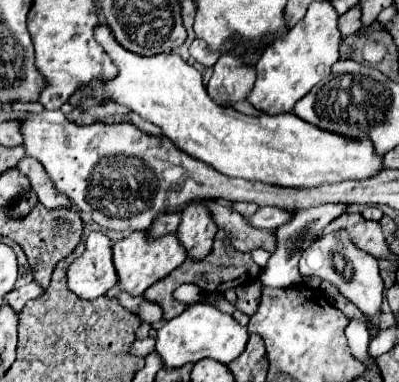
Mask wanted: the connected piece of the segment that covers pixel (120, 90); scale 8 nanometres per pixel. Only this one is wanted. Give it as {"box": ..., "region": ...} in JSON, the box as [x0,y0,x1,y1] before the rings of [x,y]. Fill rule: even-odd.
{"box":[69,25,383,189],"region":[[[95,25],[93,29],[95,41],[107,51],[111,61],[117,65],[119,73],[113,79],[91,79],[83,89],[75,91],[69,99],[73,107],[79,107],[85,99],[99,99],[99,101],[113,101],[129,111],[141,115],[143,119],[155,123],[161,127],[163,135],[167,135],[181,151],[189,153],[195,159],[201,159],[215,167],[219,173],[229,175],[229,177],[241,177],[247,181],[261,181],[269,185],[279,185],[279,187],[297,187],[297,189],[311,189],[319,187],[323,183],[339,183],[339,181],[363,181],[369,177],[375,177],[383,169],[383,155],[375,153],[375,147],[369,137],[363,139],[351,139],[333,131],[319,129],[293,113],[281,113],[281,115],[243,115],[235,109],[227,109],[211,101],[203,87],[201,73],[187,65],[177,53],[159,53],[159,55],[137,55],[123,45],[117,43],[113,37],[111,29],[107,25]]]}

